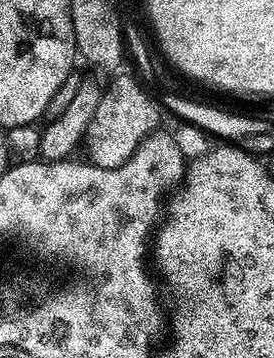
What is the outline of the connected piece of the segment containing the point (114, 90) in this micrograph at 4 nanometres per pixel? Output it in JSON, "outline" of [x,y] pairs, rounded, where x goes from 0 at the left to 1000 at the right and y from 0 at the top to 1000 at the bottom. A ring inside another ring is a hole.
{"outline":[[[485,209],[420,218],[398,249],[391,237],[361,277],[361,299],[347,299],[347,324],[332,330],[303,391],[303,427],[310,416],[307,436],[321,458],[380,472],[434,466],[500,416],[500,402],[577,358],[577,285],[558,285],[529,263],[529,251],[533,240]]]}

